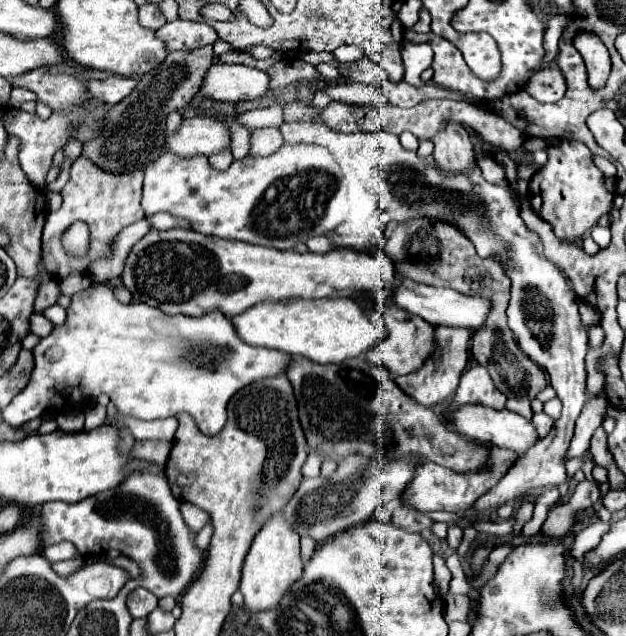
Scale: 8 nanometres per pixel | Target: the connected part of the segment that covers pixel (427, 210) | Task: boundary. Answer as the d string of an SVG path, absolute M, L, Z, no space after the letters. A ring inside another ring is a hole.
M282 123L280 131L284 135L284 143L286 145L296 145L296 143L308 143L308 145L322 145L326 149L330 149L334 161L338 163L338 169L342 173L342 207L350 211L348 219L341 223L334 233L336 235L350 235L345 240L342 247L348 247L357 251L367 250L371 245L384 249L386 244L385 229L388 223L406 223L412 219L440 219L444 221L444 211L448 207L458 207L464 211L472 211L470 221L472 223L448 223L454 225L456 229L460 229L476 247L476 253L480 257L490 257L490 259L498 259L504 265L506 275L512 281L512 299L508 305L508 325L512 327L520 349L540 367L544 367L550 375L550 385L554 387L558 399L562 401L562 415L560 419L554 423L552 431L540 439L536 445L532 445L524 457L520 457L510 469L508 473L502 477L502 481L490 489L490 493L482 495L474 507L478 511L488 511L488 509L496 509L512 499L522 497L528 489L542 489L542 487L559 486L568 481L566 474L566 451L572 439L572 431L574 431L574 421L580 415L582 405L586 403L586 369L584 369L584 357L586 357L586 345L588 345L588 331L582 327L580 323L580 313L578 313L578 295L568 287L566 277L562 277L562 271L544 255L544 245L542 239L538 237L538 233L534 233L532 229L526 227L524 219L520 217L520 207L516 197L512 197L510 189L498 185L498 183L490 183L484 179L480 167L478 167L478 159L482 157L480 153L476 153L474 165L466 171L442 171L434 157L420 157L416 151L408 151L400 145L398 135L386 133L386 131L376 131L376 133L336 133L332 129L328 129L322 123ZM526 289L536 289L542 295L542 303L546 305L534 305L534 299L528 295Z

